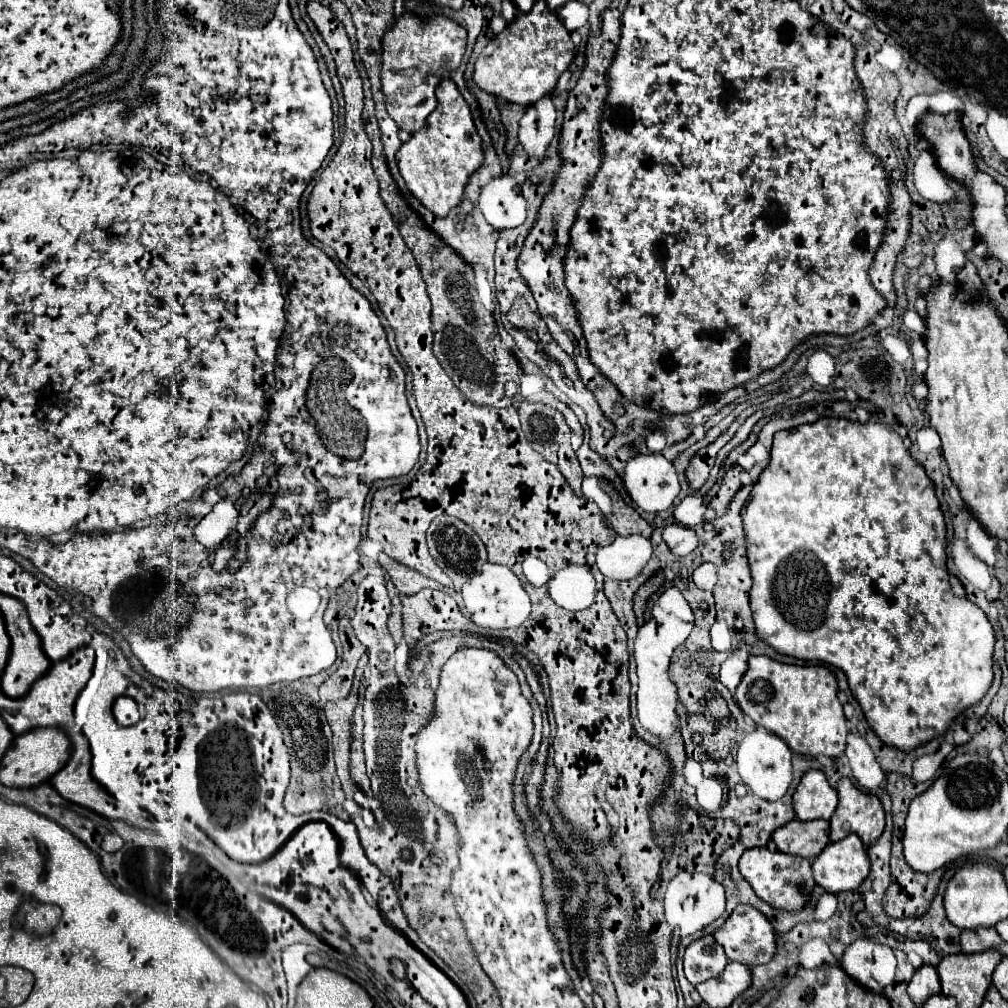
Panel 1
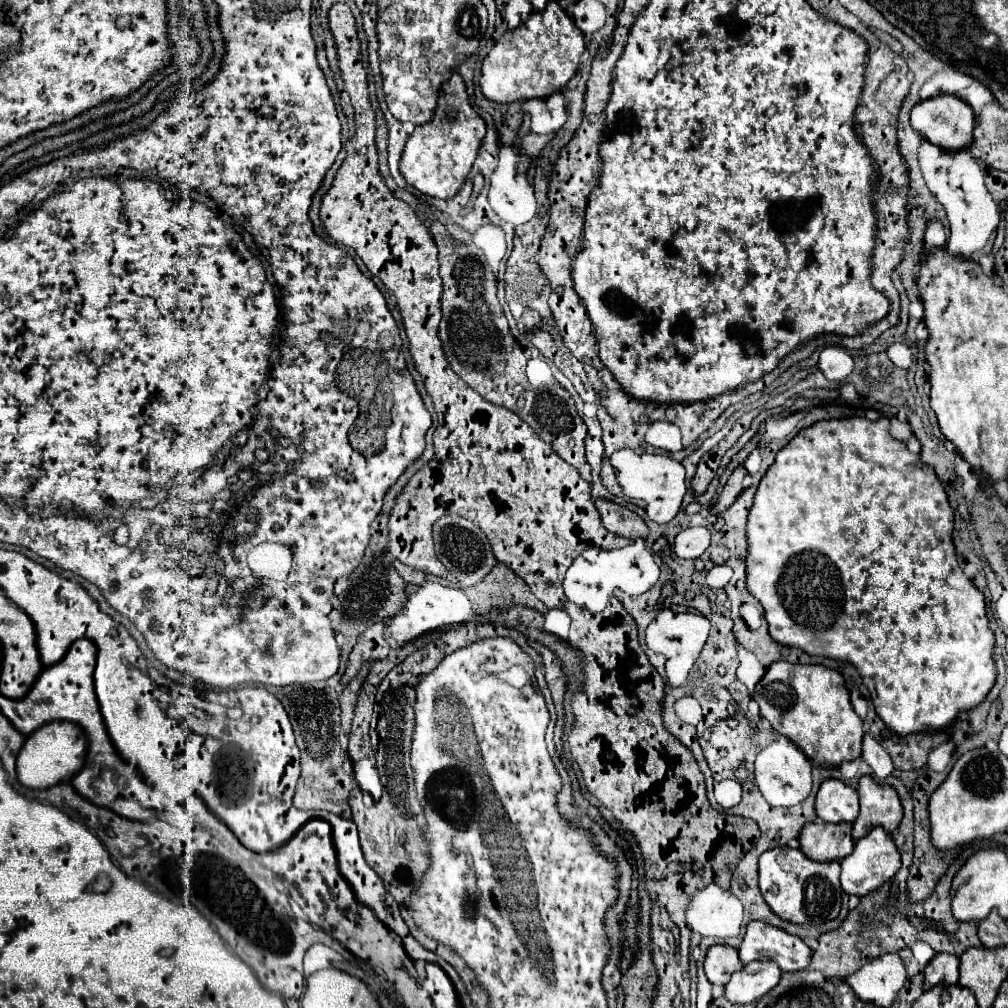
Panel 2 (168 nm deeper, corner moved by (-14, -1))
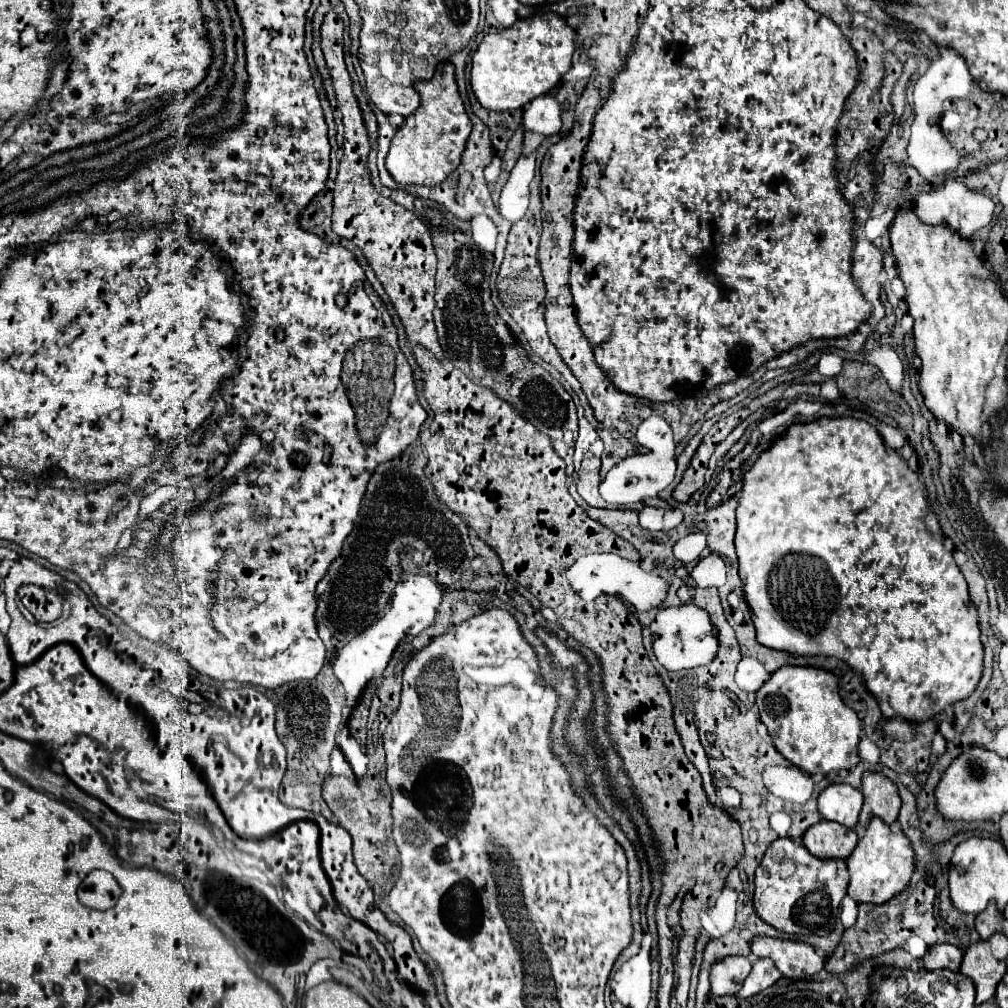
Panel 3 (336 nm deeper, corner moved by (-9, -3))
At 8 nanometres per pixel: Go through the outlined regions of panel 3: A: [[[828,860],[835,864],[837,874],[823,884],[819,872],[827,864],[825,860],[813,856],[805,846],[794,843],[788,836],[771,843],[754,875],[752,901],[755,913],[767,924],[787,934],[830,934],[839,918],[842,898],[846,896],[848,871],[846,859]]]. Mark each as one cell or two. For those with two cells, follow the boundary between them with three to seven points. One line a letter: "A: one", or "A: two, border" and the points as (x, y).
A: one

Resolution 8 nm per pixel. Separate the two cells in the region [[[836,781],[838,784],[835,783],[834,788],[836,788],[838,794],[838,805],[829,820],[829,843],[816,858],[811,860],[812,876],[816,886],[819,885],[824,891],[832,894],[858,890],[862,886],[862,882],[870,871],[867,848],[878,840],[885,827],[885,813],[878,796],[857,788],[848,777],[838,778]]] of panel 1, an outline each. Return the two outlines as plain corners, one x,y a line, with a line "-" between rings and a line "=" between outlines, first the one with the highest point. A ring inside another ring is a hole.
848,777
838,778
836,781
838,784
835,783
834,788
838,794
838,805
829,820
829,842
841,841
844,837
855,834
868,848
869,845
873,845
878,840
884,831
885,813
882,808
883,805
878,796
857,788
=
850,834
841,841
829,842
818,856
811,860
811,870
816,886
819,885
827,893
858,890
870,871
867,848
855,834

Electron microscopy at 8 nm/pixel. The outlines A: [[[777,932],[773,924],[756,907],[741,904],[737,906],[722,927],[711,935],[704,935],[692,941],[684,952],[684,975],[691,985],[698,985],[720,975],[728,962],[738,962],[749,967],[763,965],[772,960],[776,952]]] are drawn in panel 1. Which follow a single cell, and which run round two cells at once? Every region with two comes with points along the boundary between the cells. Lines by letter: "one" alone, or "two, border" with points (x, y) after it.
A: two, border (712, 934), (713, 938), (722, 947), (729, 961)

